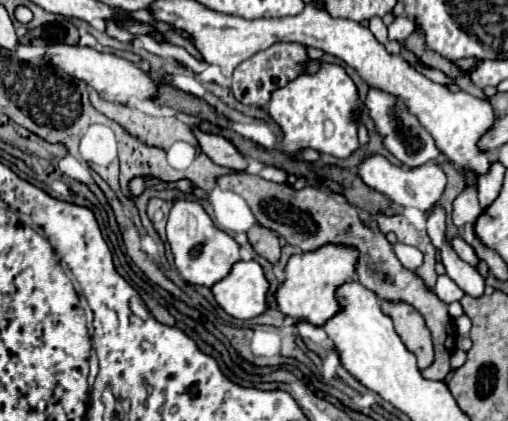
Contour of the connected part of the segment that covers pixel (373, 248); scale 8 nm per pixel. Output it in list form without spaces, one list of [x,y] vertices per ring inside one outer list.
[[[248,172],[222,176],[218,180],[218,186],[222,190],[232,190],[240,194],[252,208],[252,214],[256,216],[258,224],[274,230],[278,236],[286,238],[288,244],[292,246],[298,246],[298,248],[302,246],[302,250],[316,250],[324,244],[346,244],[346,246],[358,248],[360,260],[358,260],[356,272],[358,272],[360,284],[376,292],[378,298],[382,300],[408,302],[424,316],[426,326],[432,332],[436,360],[430,368],[422,370],[422,376],[428,380],[446,380],[450,372],[450,356],[456,348],[456,332],[454,332],[454,324],[446,304],[438,300],[438,296],[432,290],[428,290],[414,272],[406,270],[398,262],[392,250],[392,244],[386,240],[382,232],[370,230],[368,226],[364,226],[358,210],[350,206],[350,202],[344,196],[326,192],[320,186],[306,186],[302,190],[294,190],[290,184],[274,184]]]

